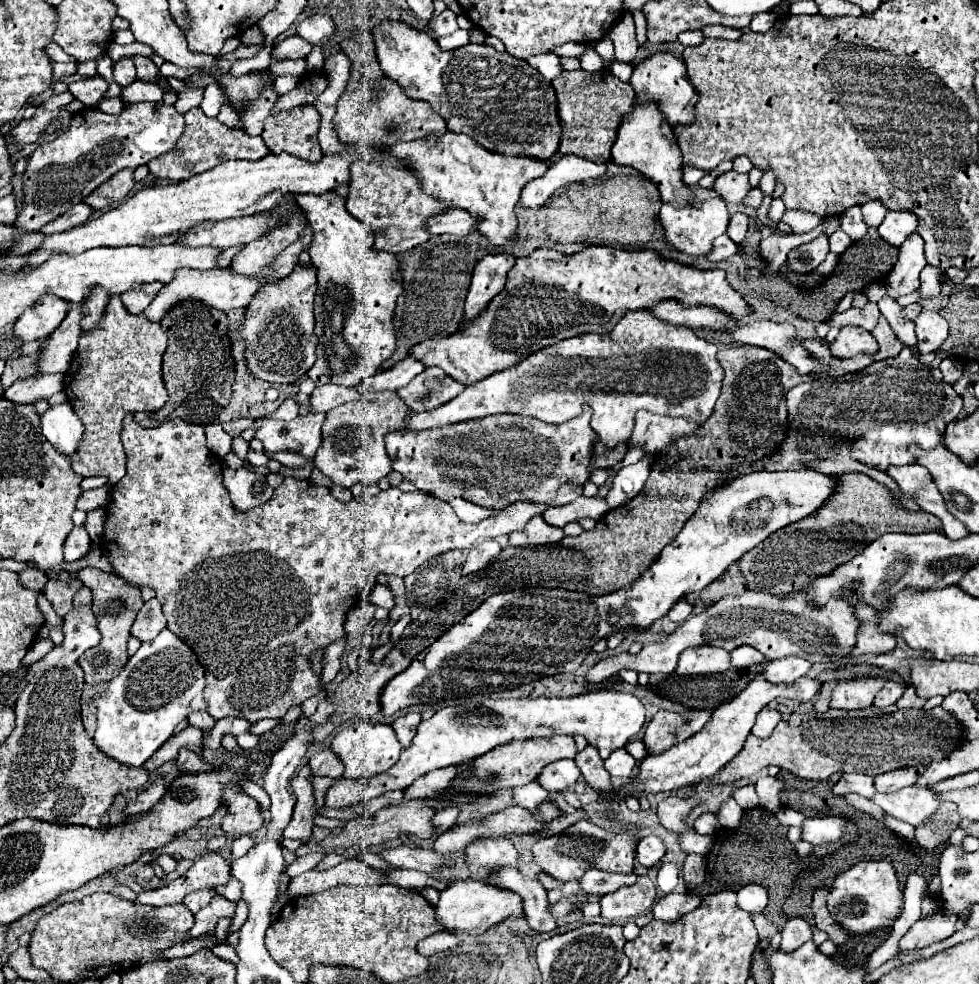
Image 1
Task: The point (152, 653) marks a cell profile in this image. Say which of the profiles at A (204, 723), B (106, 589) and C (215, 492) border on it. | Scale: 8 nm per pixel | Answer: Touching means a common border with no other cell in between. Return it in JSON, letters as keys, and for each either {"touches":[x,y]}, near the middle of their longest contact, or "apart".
{"A":{"touches":[195,710]},"B":{"touches":[120,671]},"C":{"touches":[198,662]}}

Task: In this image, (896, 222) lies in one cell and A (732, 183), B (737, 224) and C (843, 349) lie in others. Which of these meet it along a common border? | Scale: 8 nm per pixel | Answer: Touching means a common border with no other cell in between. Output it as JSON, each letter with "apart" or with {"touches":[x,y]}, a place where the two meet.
{"A":"apart","B":"apart","C":"apart"}

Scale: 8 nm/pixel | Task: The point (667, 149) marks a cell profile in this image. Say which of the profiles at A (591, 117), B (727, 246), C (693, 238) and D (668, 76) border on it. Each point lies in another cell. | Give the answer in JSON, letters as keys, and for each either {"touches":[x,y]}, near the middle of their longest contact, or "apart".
{"A":{"touches":[617,128]},"B":"apart","C":{"touches":[676,205]},"D":{"touches":[659,109]}}

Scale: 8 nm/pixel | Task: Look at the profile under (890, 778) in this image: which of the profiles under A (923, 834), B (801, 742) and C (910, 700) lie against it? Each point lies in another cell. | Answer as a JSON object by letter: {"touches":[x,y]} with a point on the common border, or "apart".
{"A":"apart","B":{"touches":[899,768]},"C":"apart"}

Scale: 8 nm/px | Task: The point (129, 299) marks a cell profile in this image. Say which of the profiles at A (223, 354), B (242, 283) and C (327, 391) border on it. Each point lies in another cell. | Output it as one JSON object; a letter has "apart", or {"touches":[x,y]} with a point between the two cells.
{"A":"apart","B":{"touches":[153,298]},"C":"apart"}

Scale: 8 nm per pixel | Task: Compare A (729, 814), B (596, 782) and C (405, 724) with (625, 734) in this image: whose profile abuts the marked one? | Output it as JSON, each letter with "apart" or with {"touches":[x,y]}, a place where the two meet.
{"A":"apart","B":{"touches":[597,749]},"C":{"touches":[413,736]}}

